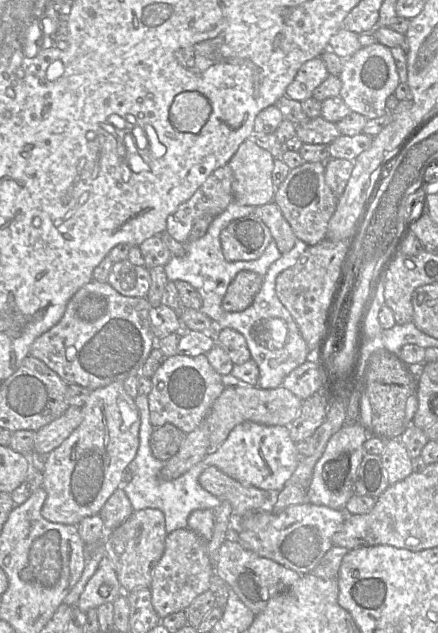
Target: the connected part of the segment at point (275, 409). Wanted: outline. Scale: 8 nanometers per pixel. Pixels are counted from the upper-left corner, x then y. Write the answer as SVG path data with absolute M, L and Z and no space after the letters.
M244 384L225 386L206 416L210 430L210 450L217 449L231 430L243 422L288 426L298 416L301 407L302 400L283 386L274 389L262 389Z

